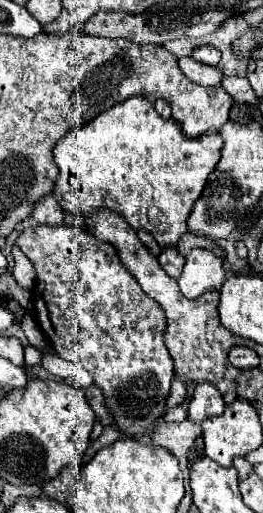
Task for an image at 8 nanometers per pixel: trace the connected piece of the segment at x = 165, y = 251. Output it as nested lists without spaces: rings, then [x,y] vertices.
[[[163,247],[159,255],[159,263],[167,275],[171,275],[173,279],[179,279],[181,269],[185,265],[185,257],[177,251],[177,247]]]

